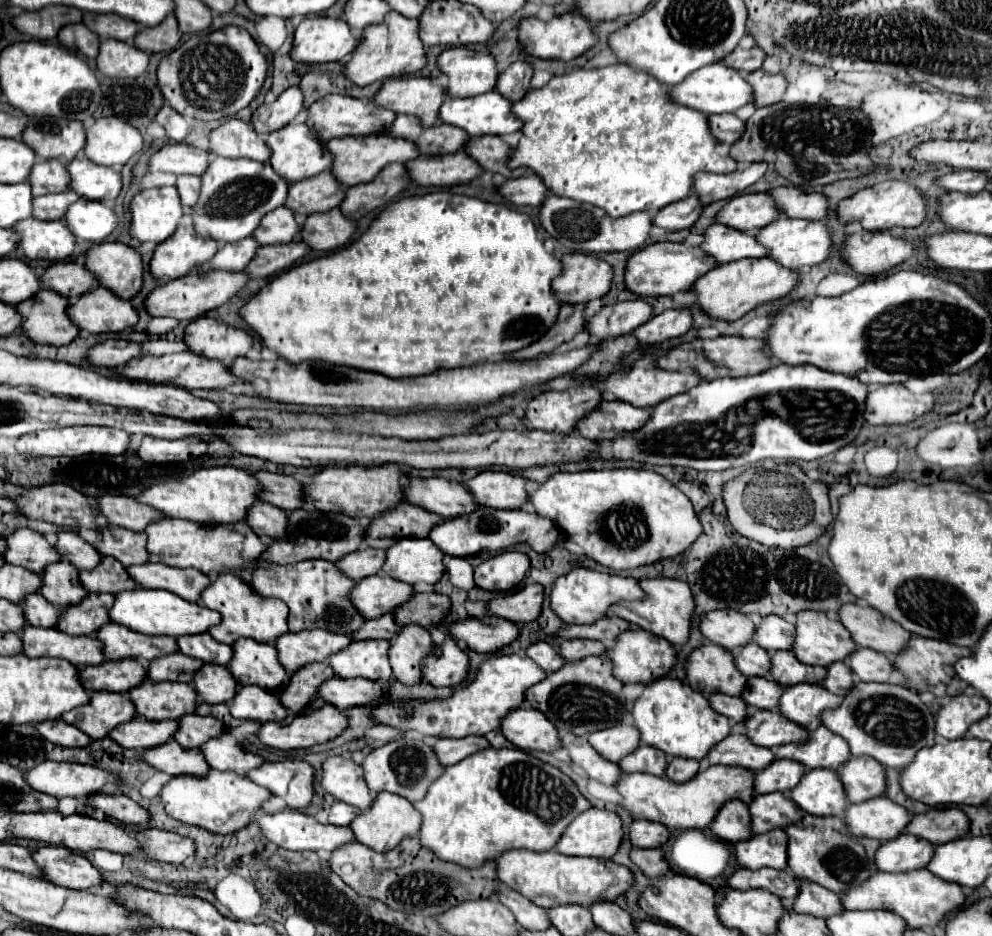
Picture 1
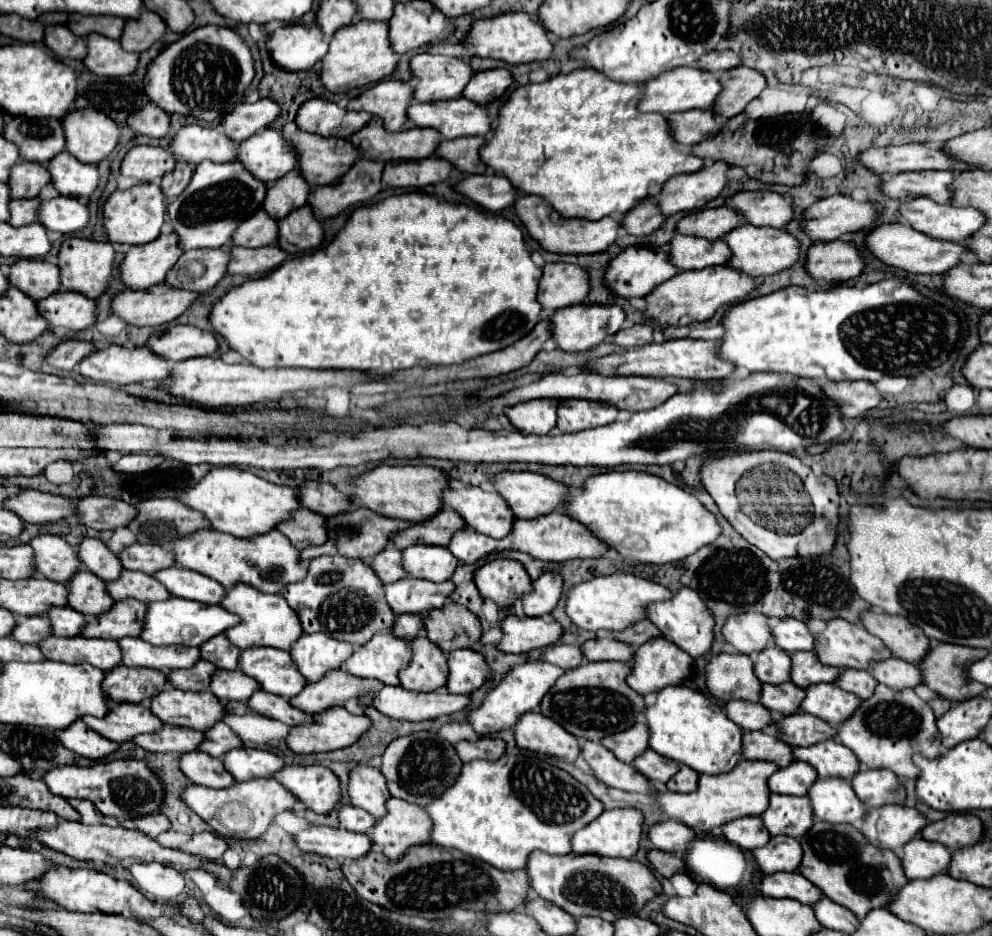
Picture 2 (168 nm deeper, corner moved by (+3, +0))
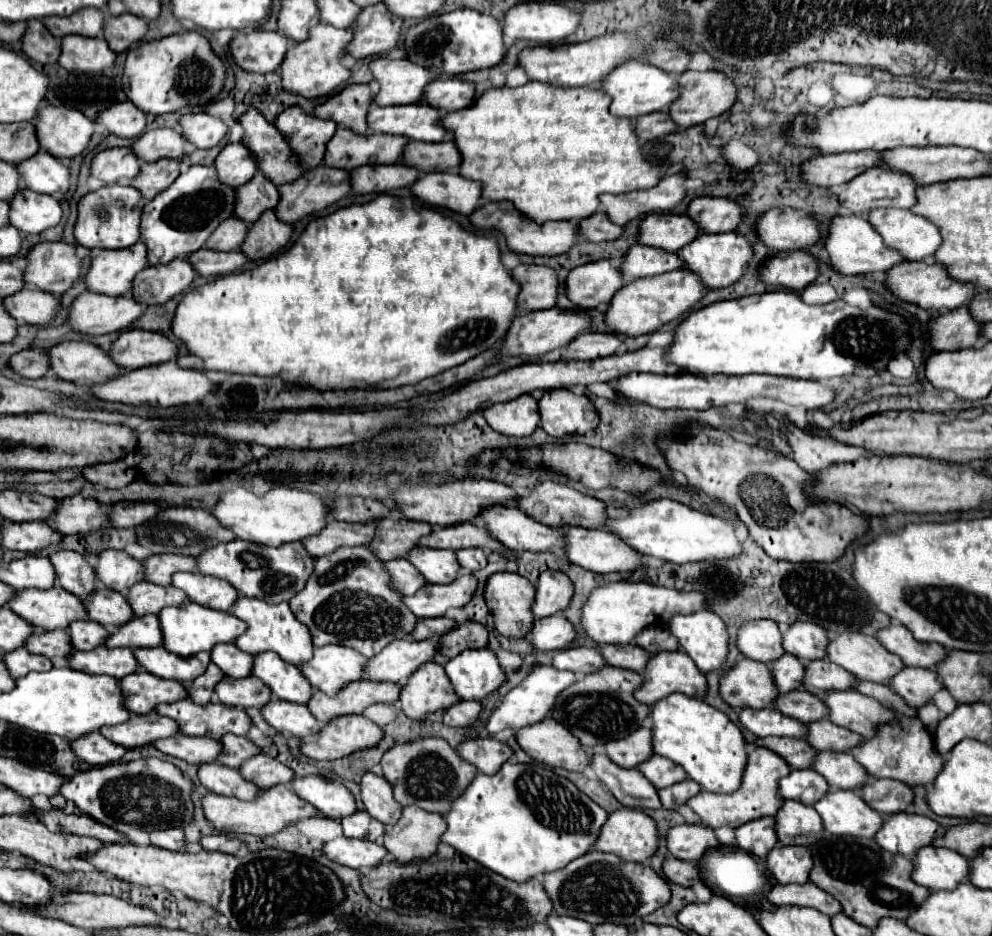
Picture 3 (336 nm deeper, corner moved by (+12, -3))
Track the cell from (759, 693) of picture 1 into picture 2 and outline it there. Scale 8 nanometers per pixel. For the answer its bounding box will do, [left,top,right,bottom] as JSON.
[761,682,803,716]

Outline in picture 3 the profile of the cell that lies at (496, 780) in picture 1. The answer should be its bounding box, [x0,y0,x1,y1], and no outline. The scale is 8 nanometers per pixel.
[440,761,608,883]

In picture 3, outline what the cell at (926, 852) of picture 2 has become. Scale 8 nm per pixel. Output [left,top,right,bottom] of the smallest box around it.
[910,847,968,891]

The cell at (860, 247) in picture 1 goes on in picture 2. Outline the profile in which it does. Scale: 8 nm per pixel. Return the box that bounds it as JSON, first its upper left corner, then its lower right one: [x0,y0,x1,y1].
[805,242,863,284]

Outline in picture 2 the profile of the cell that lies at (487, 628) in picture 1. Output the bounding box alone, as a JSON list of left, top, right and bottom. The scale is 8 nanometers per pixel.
[497,614,563,654]

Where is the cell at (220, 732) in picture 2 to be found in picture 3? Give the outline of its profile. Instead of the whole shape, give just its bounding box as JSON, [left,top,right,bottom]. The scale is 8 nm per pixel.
[218,735,260,767]

